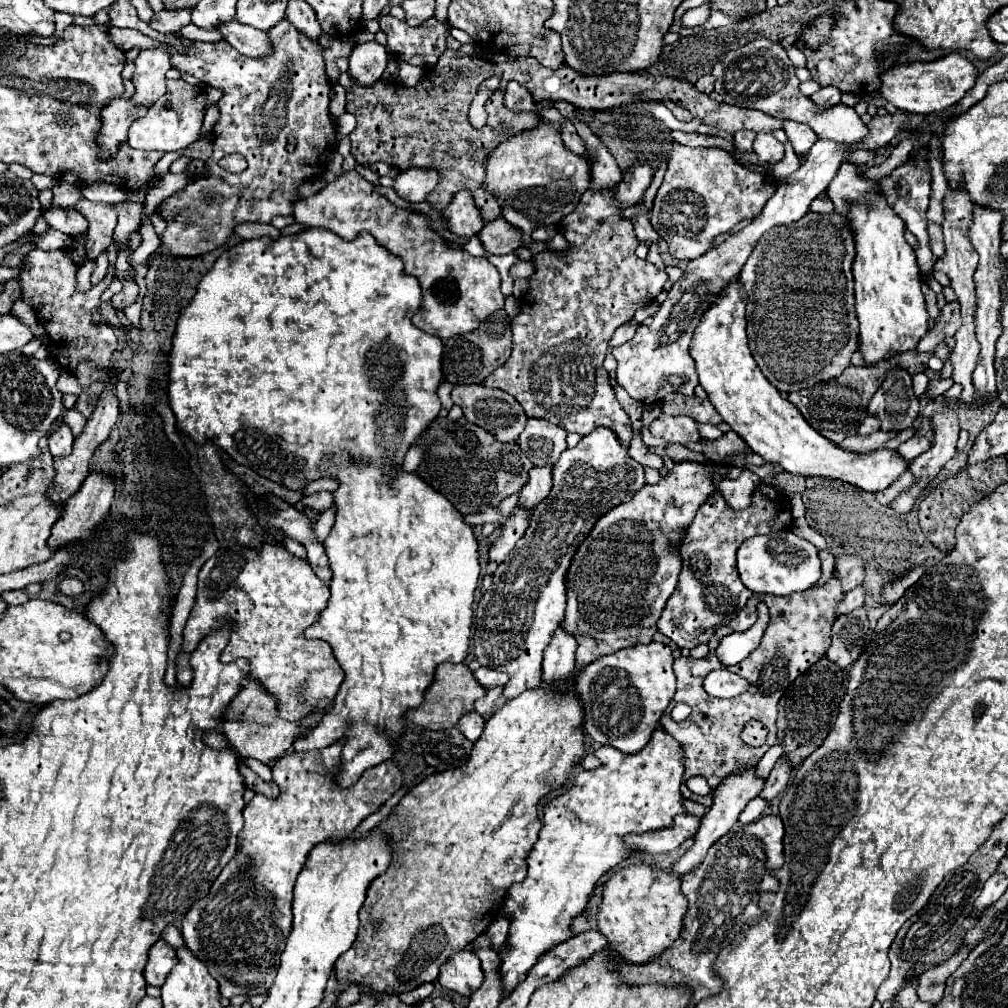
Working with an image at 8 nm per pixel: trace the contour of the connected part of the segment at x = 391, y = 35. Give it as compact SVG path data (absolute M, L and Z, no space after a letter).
M392 16L380 18L380 28L388 36L388 48L395 54L414 66L434 66L442 52L446 50L448 24L438 22L436 18L426 20L424 24L410 28L402 20Z

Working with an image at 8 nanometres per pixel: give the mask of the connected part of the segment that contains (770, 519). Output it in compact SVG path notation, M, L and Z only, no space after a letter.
M760 484L754 492L752 492L752 504L746 510L732 510L726 500L722 498L720 492L714 492L700 508L696 518L692 520L692 524L686 530L686 536L682 540L680 546L680 558L682 558L682 572L680 572L680 580L678 586L674 590L674 594L670 596L662 618L658 620L658 632L668 636L678 648L694 648L698 644L708 644L710 636L716 632L718 626L728 624L730 620L734 620L738 616L738 612L746 606L748 598L752 596L752 592L742 584L742 580L738 578L738 570L736 570L736 550L740 548L740 544L756 534L772 534L776 530L788 530L792 524L792 508L790 508L790 500L784 492L780 492L776 486L772 484Z

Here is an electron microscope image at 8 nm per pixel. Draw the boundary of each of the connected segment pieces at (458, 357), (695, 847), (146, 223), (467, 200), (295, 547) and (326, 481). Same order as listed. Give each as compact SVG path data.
M504 310L494 312L494 316L488 316L478 330L470 334L460 334L444 342L442 352L442 374L444 382L450 384L472 384L472 382L484 382L490 372L494 372L498 366L502 366L512 352L512 330L510 330L510 318Z
M748 768L748 770L744 770L742 774L728 776L728 778L718 786L718 790L714 792L714 804L710 806L710 810L708 810L706 816L702 818L702 826L700 826L700 830L698 830L696 836L694 836L694 844L692 844L692 846L688 848L688 852L672 866L672 874L674 874L674 876L682 878L682 876L686 876L688 872L694 872L694 870L700 866L700 862L704 860L708 848L710 848L716 840L720 840L726 832L730 832L730 828L738 822L738 814L740 814L740 812L744 810L744 806L746 806L752 798L756 798L758 792L762 790L762 782L764 782L764 780L758 780L758 778L754 776L754 772L756 772L756 768Z
M144 216L142 218L142 226L140 226L140 234L142 234L142 244L140 244L140 248L132 254L132 258L134 258L134 262L146 262L148 260L148 256L158 248L158 234L156 234L156 230L154 230L154 226L152 226L152 222L150 222L150 216Z
M462 190L462 192L458 192L454 196L454 200L442 212L442 216L444 216L446 224L448 224L448 230L452 234L456 234L456 236L472 238L484 226L484 220L480 220L480 212L474 206L474 200L472 200L470 192L466 192L466 190Z
M286 538L286 540L282 542L282 546L284 546L290 554L294 554L296 558L306 560L306 550L304 550L304 546L302 546L300 542L296 542L296 540L292 540L292 538Z
M332 477L320 478L316 481L309 482L304 489L304 495L310 495L320 491L329 491L333 493L338 488L338 482Z

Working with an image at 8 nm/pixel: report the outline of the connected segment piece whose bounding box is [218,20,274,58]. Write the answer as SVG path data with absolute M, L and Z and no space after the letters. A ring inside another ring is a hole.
M232 20L230 24L222 24L222 28L218 28L218 30L244 56L266 58L274 52L274 46L272 46L272 40L268 38L268 34L258 28L250 28L250 26L244 26L244 24Z

